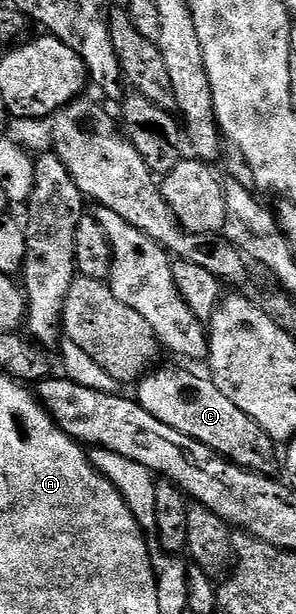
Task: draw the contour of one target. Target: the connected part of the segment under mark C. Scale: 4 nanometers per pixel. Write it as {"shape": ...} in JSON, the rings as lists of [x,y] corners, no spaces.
{"shape":[[[159,368],[149,372],[135,385],[134,399],[142,406],[142,410],[147,410],[153,418],[158,418],[158,422],[166,422],[166,426],[186,434],[186,438],[194,438],[202,442],[202,446],[210,446],[210,450],[219,456],[225,456],[239,468],[261,474],[275,473],[277,441],[270,439],[266,430],[254,422],[254,418],[242,414],[242,410],[238,410],[238,406],[234,406],[234,402],[230,402],[230,398],[226,398],[226,394],[222,394],[222,390],[218,390],[218,386],[214,386],[207,375],[195,376],[184,368]]]}

